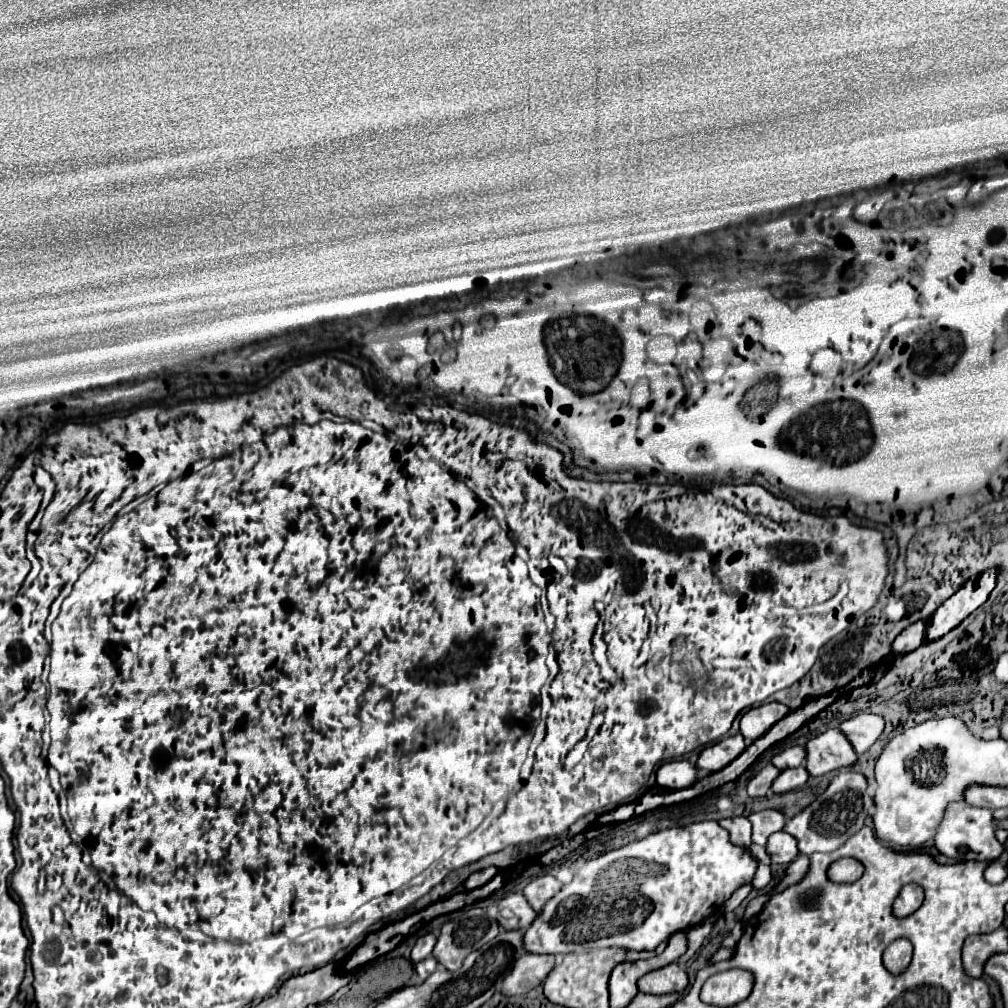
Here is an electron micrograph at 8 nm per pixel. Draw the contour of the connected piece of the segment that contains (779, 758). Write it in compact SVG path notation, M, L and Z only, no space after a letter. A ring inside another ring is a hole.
M789 746L785 750L781 750L779 754L775 754L771 758L771 764L779 770L785 770L785 768L795 768L803 762L805 758L805 748L803 746Z

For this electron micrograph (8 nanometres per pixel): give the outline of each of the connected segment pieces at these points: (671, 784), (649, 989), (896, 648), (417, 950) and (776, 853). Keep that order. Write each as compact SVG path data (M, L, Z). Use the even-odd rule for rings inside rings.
M673 760L665 762L657 770L657 784L671 790L681 790L695 784L697 768L689 760Z
M669 964L659 970L653 970L639 978L637 986L643 994L669 994L669 992L685 992L689 980L685 970L679 964Z
M917 620L911 626L907 626L893 642L893 652L901 652L907 654L911 650L915 650L917 646L923 644L925 640L925 630L929 626L929 620Z
M427 932L427 934L419 936L417 942L415 942L415 946L413 946L413 950L411 950L411 962L421 962L421 958L431 956L431 950L435 946L435 940L437 938L435 938L433 932Z
M775 832L767 840L767 852L775 864L789 864L797 858L797 838L785 832Z

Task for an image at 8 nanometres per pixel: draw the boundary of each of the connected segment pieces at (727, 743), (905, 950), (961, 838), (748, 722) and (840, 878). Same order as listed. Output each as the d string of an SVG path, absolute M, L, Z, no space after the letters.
M735 734L731 738L725 738L713 746L707 746L701 750L697 758L697 768L705 772L717 772L725 768L729 762L733 762L741 752L745 750L745 742L741 734Z
M895 940L891 942L891 946L887 946L885 954L883 954L883 964L891 974L901 974L901 970L905 972L911 964L911 944L907 940Z
M969 804L963 806L949 806L945 812L945 818L935 834L935 848L949 856L949 858L965 858L965 860L985 860L985 858L999 858L1005 848L995 838L995 828L991 824L993 814L991 810L973 808Z
M767 702L757 708L751 708L741 718L741 734L751 742L757 740L761 734L765 734L779 718L783 718L789 712L787 706L781 702Z
M841 858L835 861L827 871L828 878L834 883L853 883L864 872L864 866L853 858Z

